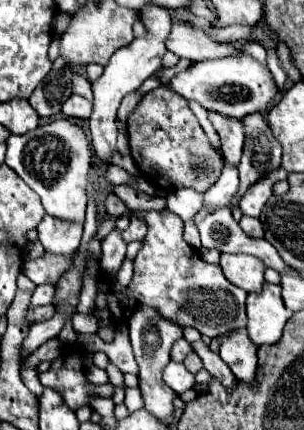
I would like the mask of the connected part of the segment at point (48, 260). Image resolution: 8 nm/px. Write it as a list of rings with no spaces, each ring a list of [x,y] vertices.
[[[47,254],[39,260],[33,262],[25,262],[23,266],[23,274],[33,282],[33,284],[45,284],[45,282],[57,282],[59,276],[69,270],[71,266],[71,258],[65,256],[55,256],[55,254]]]

